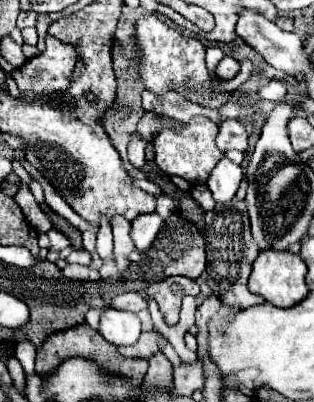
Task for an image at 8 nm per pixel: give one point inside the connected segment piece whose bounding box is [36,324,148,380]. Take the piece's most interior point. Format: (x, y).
(82, 341)

